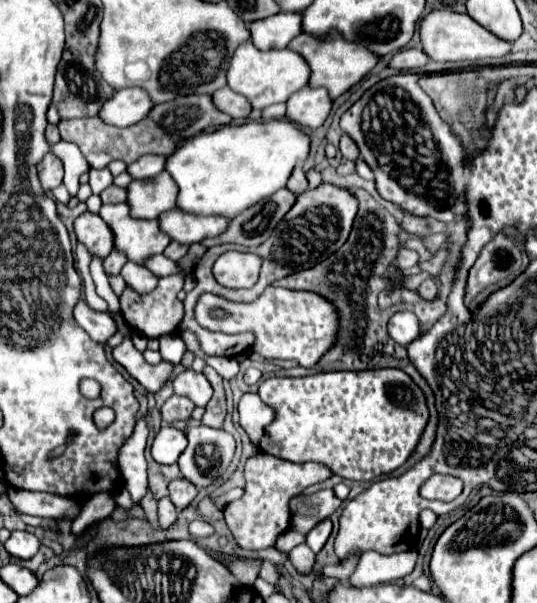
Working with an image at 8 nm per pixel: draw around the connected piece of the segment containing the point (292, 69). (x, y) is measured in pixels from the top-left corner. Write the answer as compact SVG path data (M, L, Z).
M246 41L236 49L226 77L228 77L228 87L244 95L250 101L252 109L264 109L274 103L286 103L292 93L306 87L310 77L310 67L298 53L290 53L290 49L258 51L250 41Z

